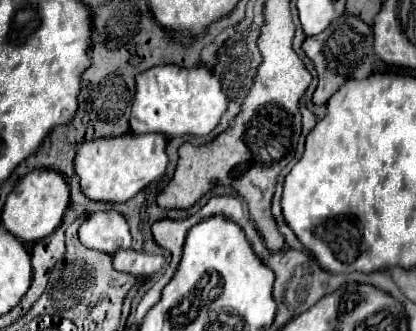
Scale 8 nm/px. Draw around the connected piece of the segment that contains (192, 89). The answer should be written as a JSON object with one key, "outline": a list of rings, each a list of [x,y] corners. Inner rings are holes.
{"outline":[[[170,64],[154,66],[136,76],[136,96],[134,96],[132,112],[130,112],[130,128],[134,134],[162,132],[164,136],[182,136],[182,134],[206,136],[218,126],[220,118],[226,112],[226,106],[228,106],[228,98],[224,96],[222,84],[212,74],[210,68],[206,68],[206,66],[184,68],[184,66],[170,66]]]}

